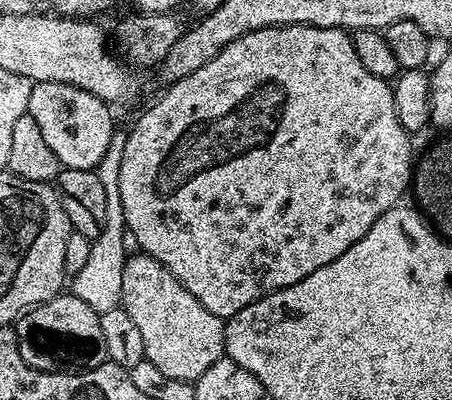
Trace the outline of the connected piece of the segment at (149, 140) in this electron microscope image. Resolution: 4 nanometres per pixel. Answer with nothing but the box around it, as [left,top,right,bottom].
[118,24,414,318]

